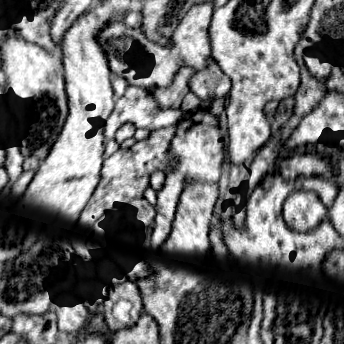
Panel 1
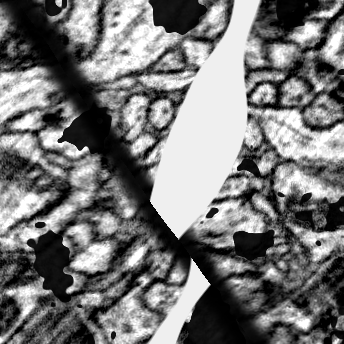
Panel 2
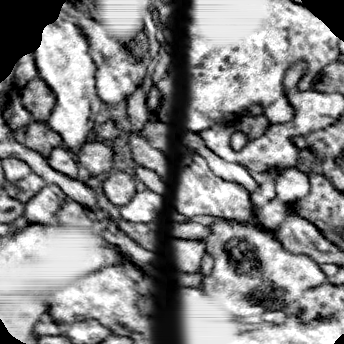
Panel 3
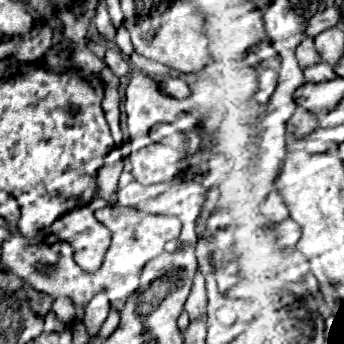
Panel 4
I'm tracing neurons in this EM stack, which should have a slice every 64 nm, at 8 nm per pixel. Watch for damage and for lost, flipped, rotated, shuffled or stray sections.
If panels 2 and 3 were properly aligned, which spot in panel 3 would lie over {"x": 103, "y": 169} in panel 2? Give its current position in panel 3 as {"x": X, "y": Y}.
{"x": 209, "y": 223}

